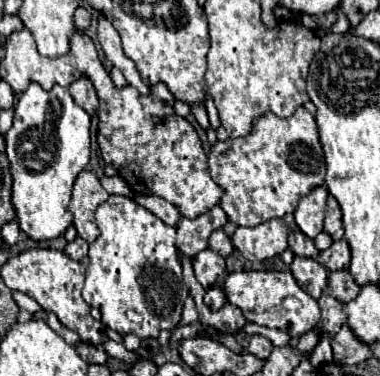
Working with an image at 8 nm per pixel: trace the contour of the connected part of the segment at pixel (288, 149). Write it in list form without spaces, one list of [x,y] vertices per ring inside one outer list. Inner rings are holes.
[[[304,107],[296,109],[296,113],[288,119],[280,119],[274,113],[264,113],[256,117],[252,131],[248,135],[216,141],[208,153],[208,167],[210,167],[212,179],[224,189],[220,207],[228,215],[228,221],[242,227],[256,227],[268,219],[294,213],[294,209],[298,207],[298,201],[304,195],[308,195],[314,187],[320,187],[326,175],[326,163],[324,163],[322,145],[318,141],[316,119]]]

